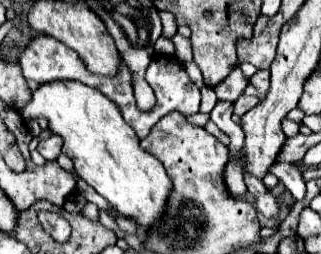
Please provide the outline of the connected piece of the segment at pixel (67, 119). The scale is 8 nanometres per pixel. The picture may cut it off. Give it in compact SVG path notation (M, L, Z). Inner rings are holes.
M54 80L40 84L32 100L20 108L26 120L44 116L52 134L64 140L62 152L74 162L76 174L104 196L122 216L134 218L148 230L164 212L172 182L152 154L140 148L140 138L122 120L118 106L100 90L78 80Z

